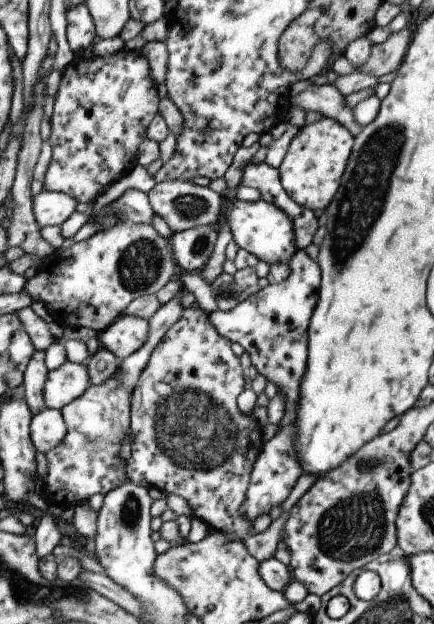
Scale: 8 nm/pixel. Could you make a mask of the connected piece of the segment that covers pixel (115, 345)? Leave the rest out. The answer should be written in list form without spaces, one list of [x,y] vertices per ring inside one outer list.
[[[120,315],[103,332],[99,334],[99,348],[110,351],[118,360],[123,360],[131,353],[138,351],[146,341],[149,321],[142,316]]]

